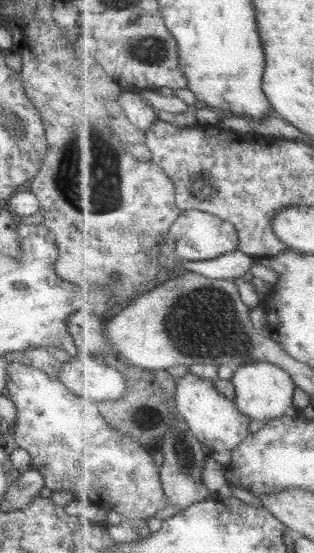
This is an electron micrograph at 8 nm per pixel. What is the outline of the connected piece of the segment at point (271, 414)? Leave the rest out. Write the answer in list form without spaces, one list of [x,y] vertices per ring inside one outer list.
[[[257,361],[241,366],[232,380],[238,390],[238,399],[241,412],[249,415],[251,419],[259,419],[264,423],[284,418],[291,411],[295,411],[295,393],[297,383],[293,375],[276,363]]]

